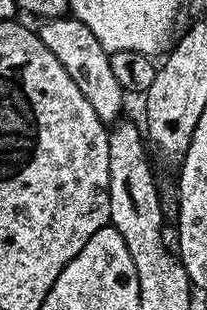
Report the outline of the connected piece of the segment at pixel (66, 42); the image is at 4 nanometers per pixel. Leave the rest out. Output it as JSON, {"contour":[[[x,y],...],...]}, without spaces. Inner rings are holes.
{"contour":[[[62,16],[60,18],[50,18],[42,21],[39,26],[39,33],[43,44],[51,48],[55,60],[67,68],[67,76],[75,80],[75,85],[79,87],[79,92],[87,96],[87,101],[91,103],[91,108],[95,108],[95,116],[106,124],[112,124],[122,117],[121,109],[125,106],[127,95],[124,88],[115,80],[111,73],[111,60],[109,51],[99,44],[99,39],[83,24],[72,16]]]}

